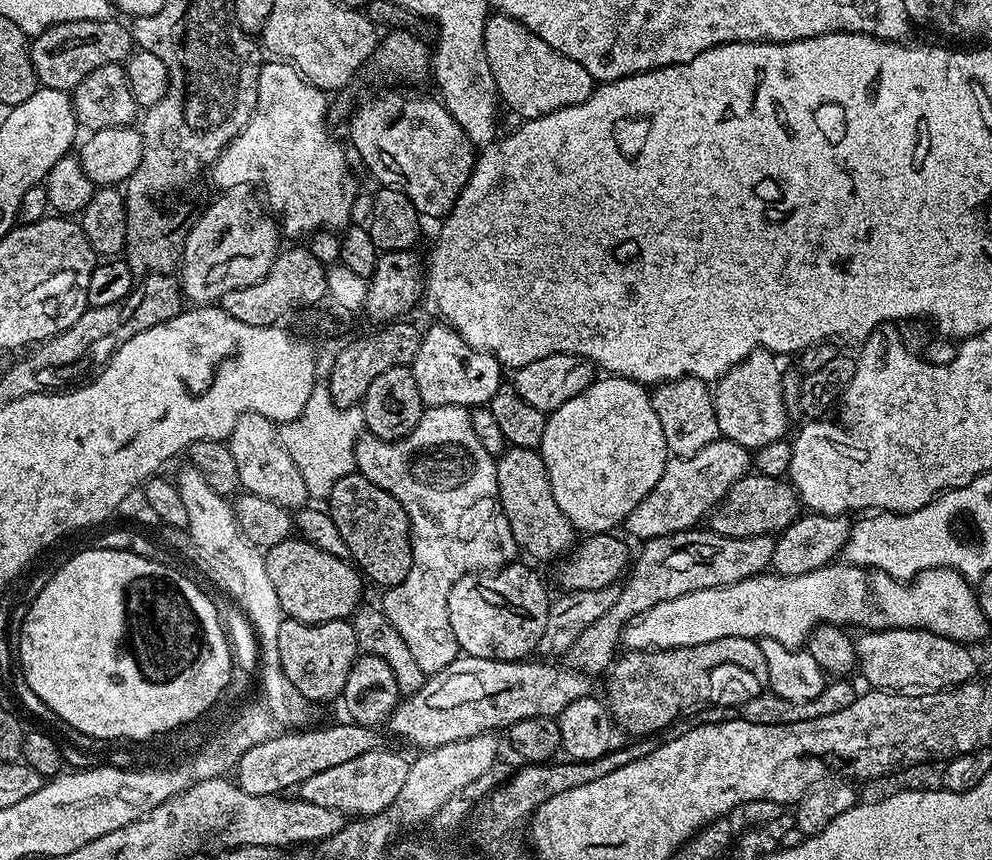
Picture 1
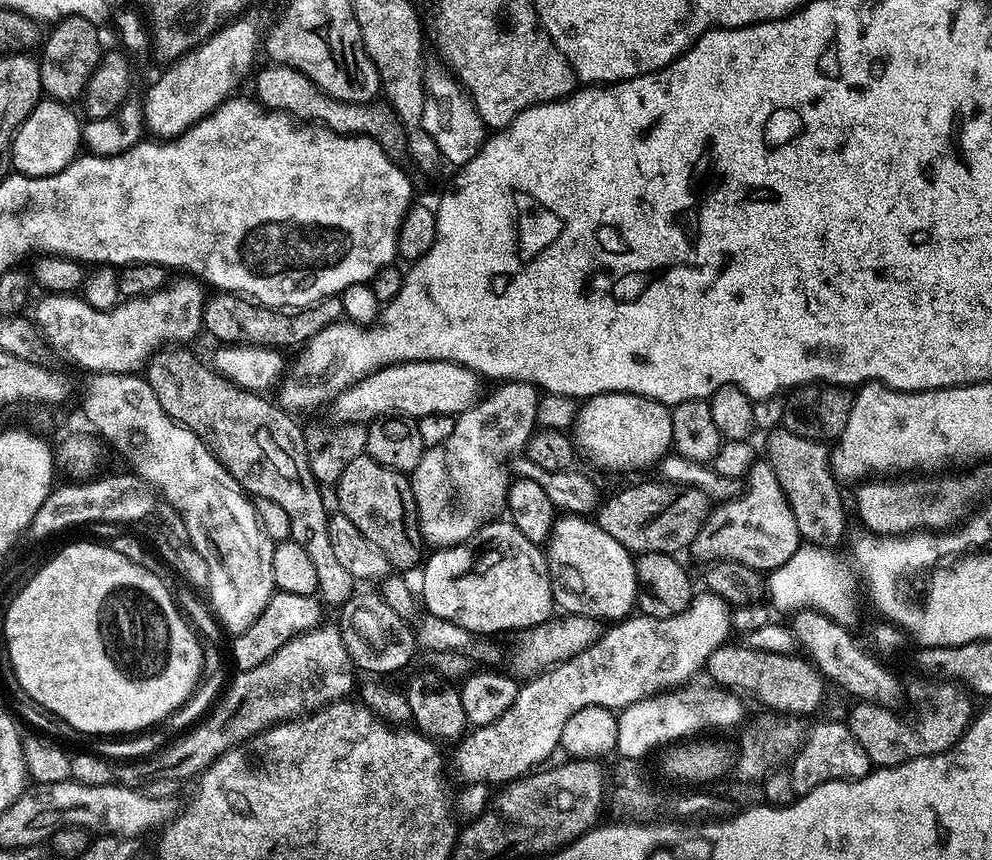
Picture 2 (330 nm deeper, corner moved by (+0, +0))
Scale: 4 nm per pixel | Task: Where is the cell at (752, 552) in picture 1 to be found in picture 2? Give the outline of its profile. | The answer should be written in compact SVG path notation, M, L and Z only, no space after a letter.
M757 462L753 464L743 485L742 494L735 498L717 503L709 511L708 519L704 521L694 538L690 552L703 562L718 560L740 560L746 566L756 569L761 574L767 574L773 568L782 566L794 553L802 547L802 537L798 530L798 522L794 522L794 510L783 487L776 477L776 471L771 463Z

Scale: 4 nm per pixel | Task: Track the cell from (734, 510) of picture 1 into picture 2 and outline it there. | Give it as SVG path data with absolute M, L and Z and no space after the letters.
M636 484L633 488L622 489L617 496L599 505L595 523L633 554L680 554L683 548L684 551L691 549L698 530L708 519L710 501L703 492L694 488L677 491L675 487L661 485Z

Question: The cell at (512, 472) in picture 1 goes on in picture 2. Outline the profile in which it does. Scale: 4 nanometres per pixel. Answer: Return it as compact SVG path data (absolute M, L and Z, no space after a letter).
M561 515L546 546L546 555L552 579L552 599L561 613L585 616L597 622L617 622L637 607L638 585L633 553L628 552L622 542L610 538L610 534L587 515Z

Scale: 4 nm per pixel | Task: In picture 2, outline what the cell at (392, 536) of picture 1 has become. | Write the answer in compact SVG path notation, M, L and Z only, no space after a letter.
M363 454L349 462L334 491L343 519L358 526L358 530L362 530L362 534L370 538L374 546L381 548L382 554L390 558L393 569L412 568L416 563L417 567L421 563L426 545L420 534L412 482L405 473L382 466L374 462L374 458Z

